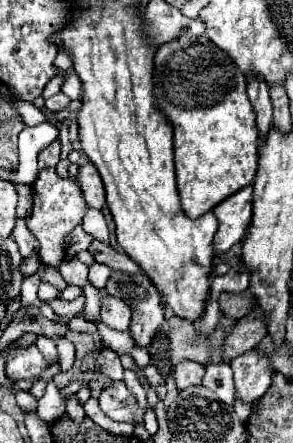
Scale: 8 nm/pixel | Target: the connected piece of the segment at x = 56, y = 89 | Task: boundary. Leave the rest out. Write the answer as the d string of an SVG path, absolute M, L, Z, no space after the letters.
M56 75L54 76L50 82L45 86L43 91L43 98L46 100L51 96L60 92L62 87L62 82L64 80L64 76Z

